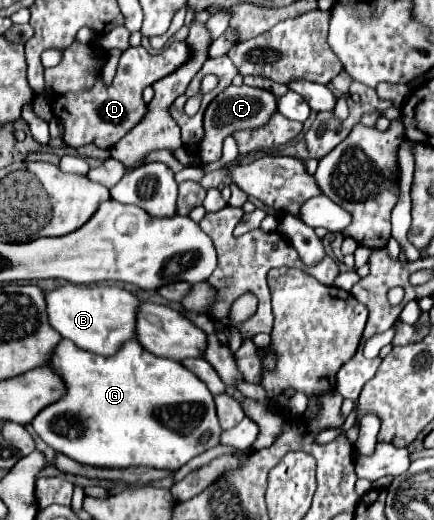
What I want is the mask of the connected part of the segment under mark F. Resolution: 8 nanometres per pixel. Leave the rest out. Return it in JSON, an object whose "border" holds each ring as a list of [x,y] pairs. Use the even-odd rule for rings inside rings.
{"border":[[[229,85],[223,93],[219,93],[219,97],[215,97],[207,111],[205,111],[205,139],[201,143],[201,149],[199,149],[199,161],[203,165],[207,163],[215,163],[221,159],[221,147],[223,147],[223,141],[225,137],[233,135],[237,129],[257,129],[261,125],[267,125],[269,117],[277,111],[277,99],[271,91],[267,89],[253,89],[253,87],[247,87],[247,85],[241,85],[241,87],[235,87],[235,85]]]}

